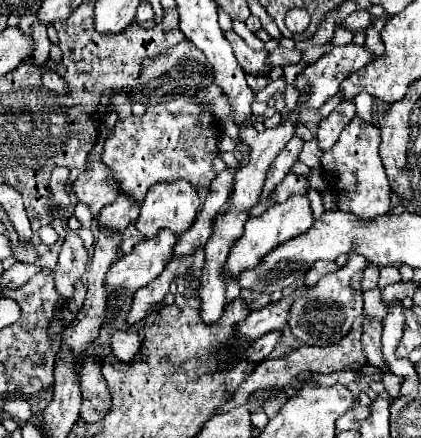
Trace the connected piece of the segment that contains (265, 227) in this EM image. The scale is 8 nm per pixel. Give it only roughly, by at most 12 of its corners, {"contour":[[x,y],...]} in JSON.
{"contour":[[292,195],[248,219],[222,267],[227,302],[236,275],[312,227],[306,195]]}

